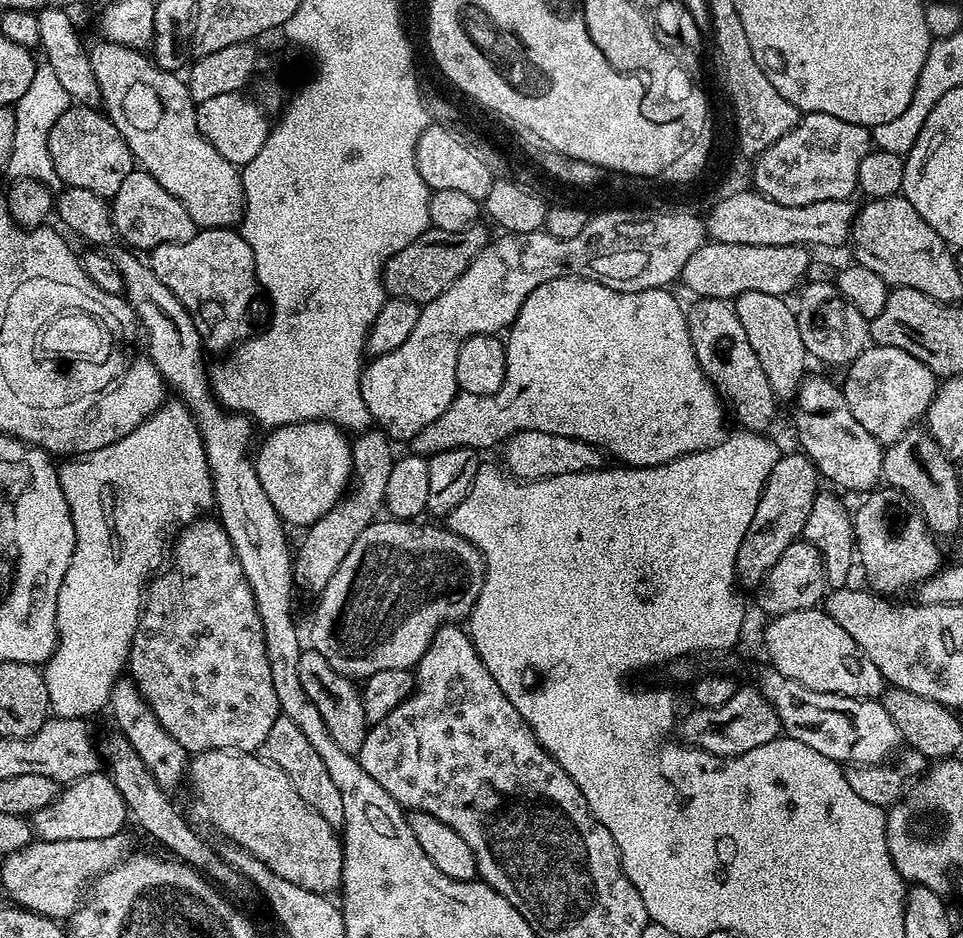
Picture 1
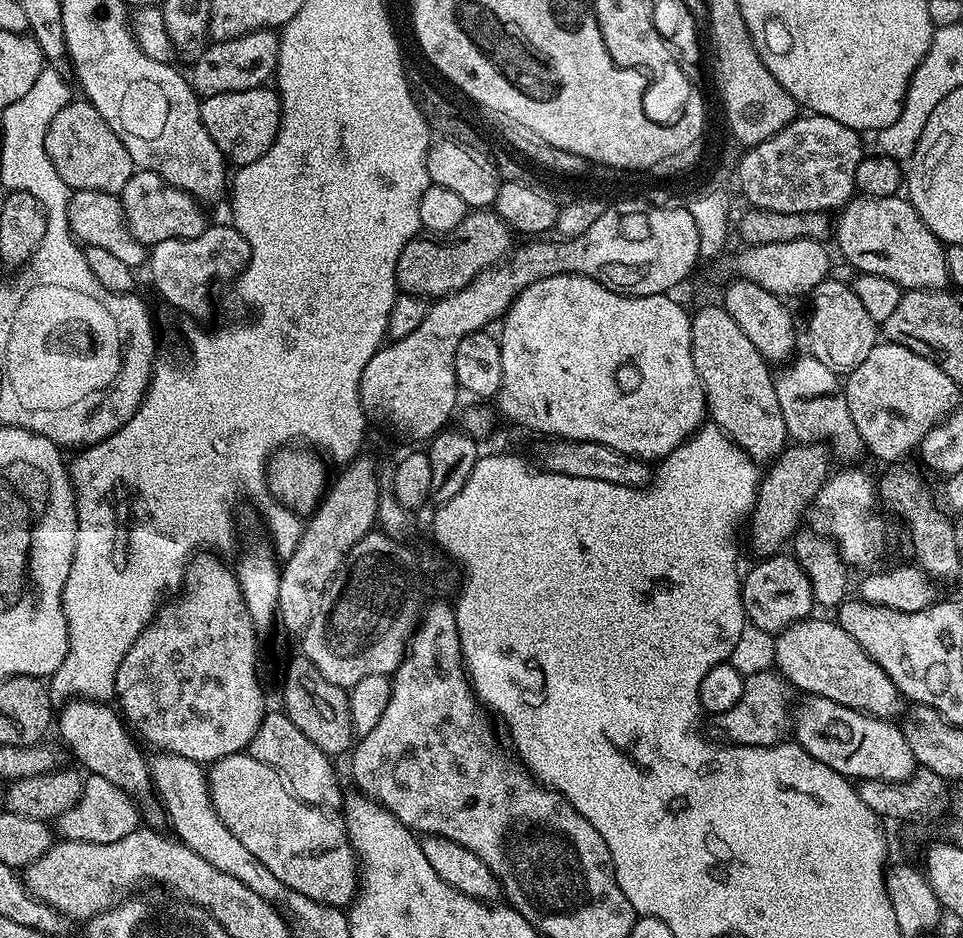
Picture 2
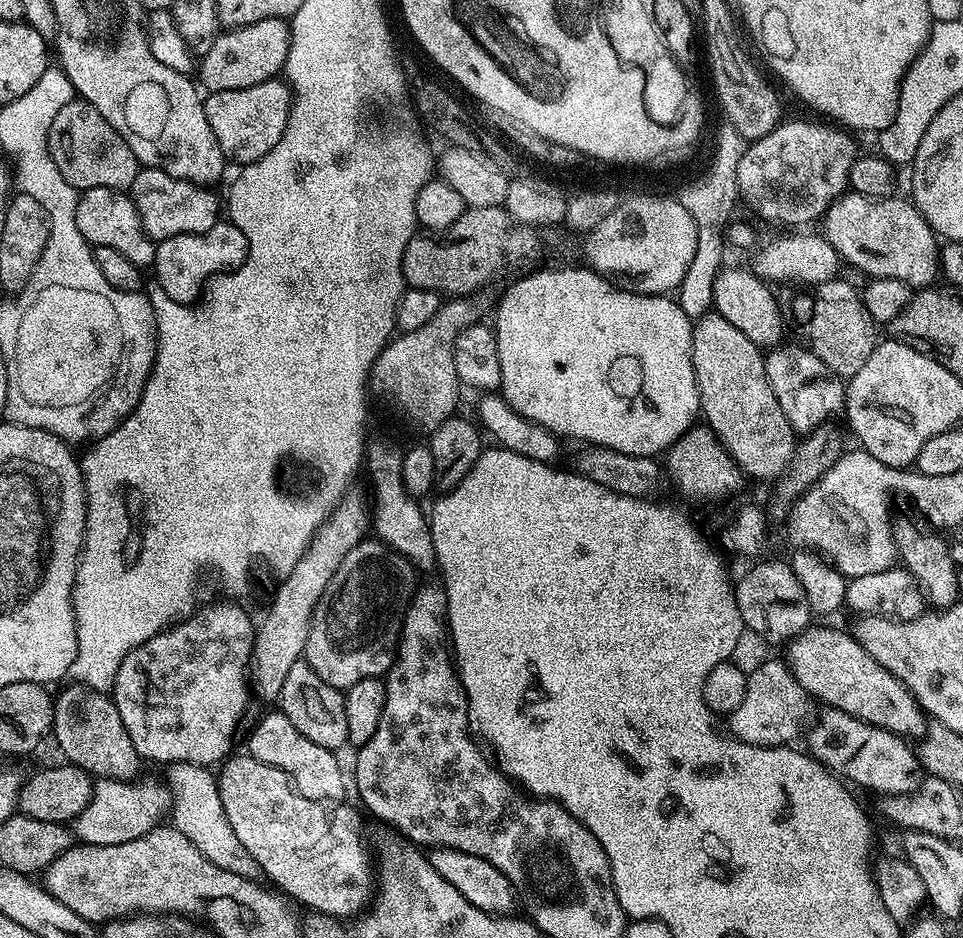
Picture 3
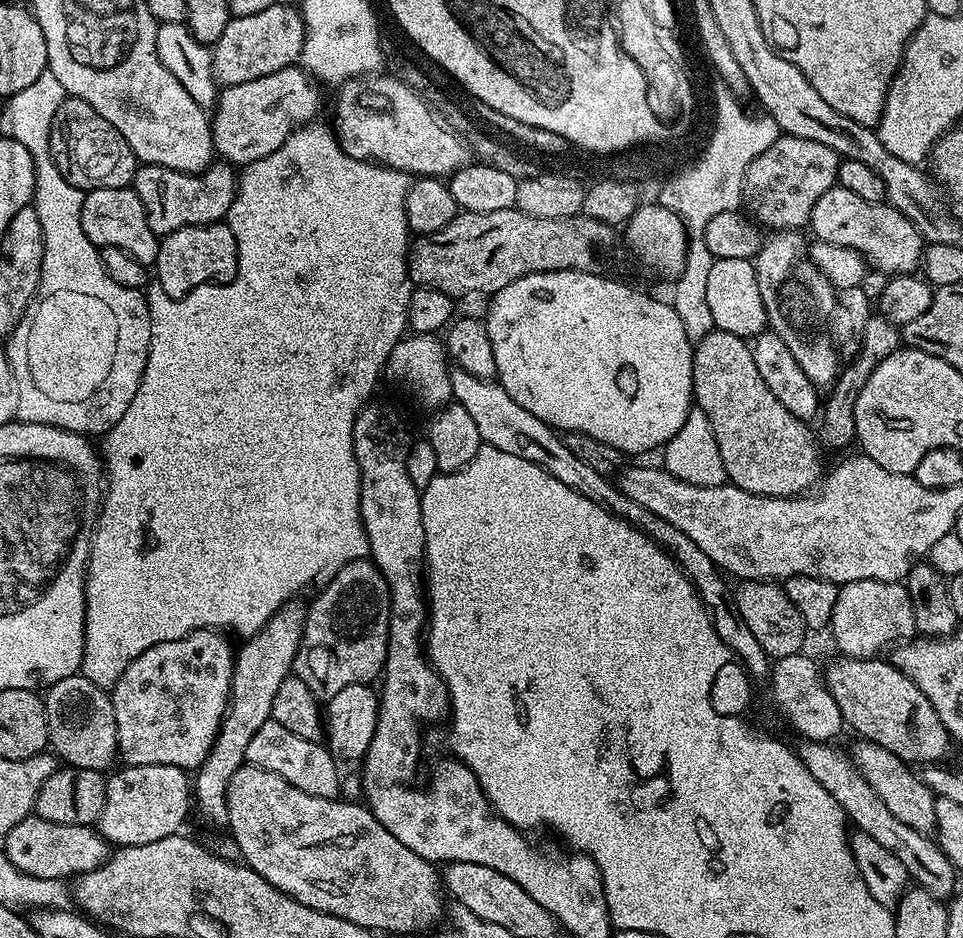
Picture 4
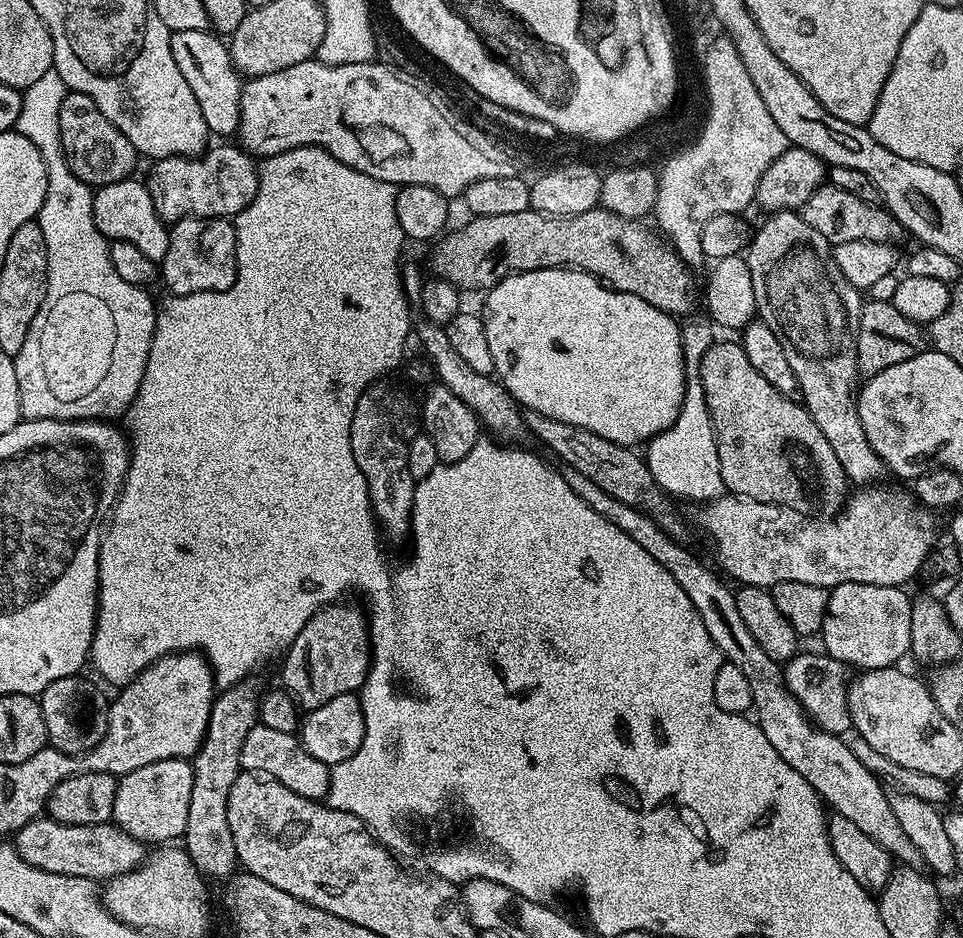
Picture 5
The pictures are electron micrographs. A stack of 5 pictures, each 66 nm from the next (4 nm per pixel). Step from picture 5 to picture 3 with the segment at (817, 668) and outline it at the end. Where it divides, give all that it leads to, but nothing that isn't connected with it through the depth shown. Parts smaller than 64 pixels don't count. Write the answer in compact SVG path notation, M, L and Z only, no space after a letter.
M768 660L748 672L746 699L730 717L730 732L735 739L759 748L779 748L791 745L792 739L809 727L814 697L800 684L792 668L780 660Z

